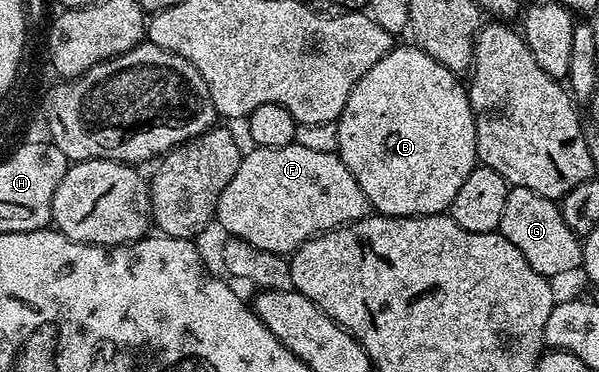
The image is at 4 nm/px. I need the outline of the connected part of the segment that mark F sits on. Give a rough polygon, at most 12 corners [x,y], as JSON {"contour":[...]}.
{"contour":[[254,147],[218,200],[289,255],[371,212],[337,153]]}

